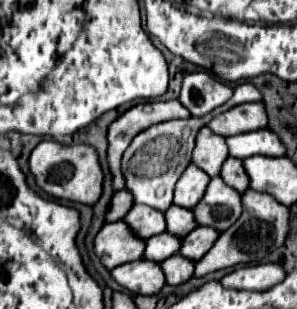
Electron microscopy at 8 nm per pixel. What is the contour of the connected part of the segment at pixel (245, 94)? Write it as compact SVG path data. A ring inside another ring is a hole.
M243 83L235 89L235 93L227 101L227 105L235 107L235 105L241 105L241 103L251 103L251 101L261 101L261 91L253 83Z

